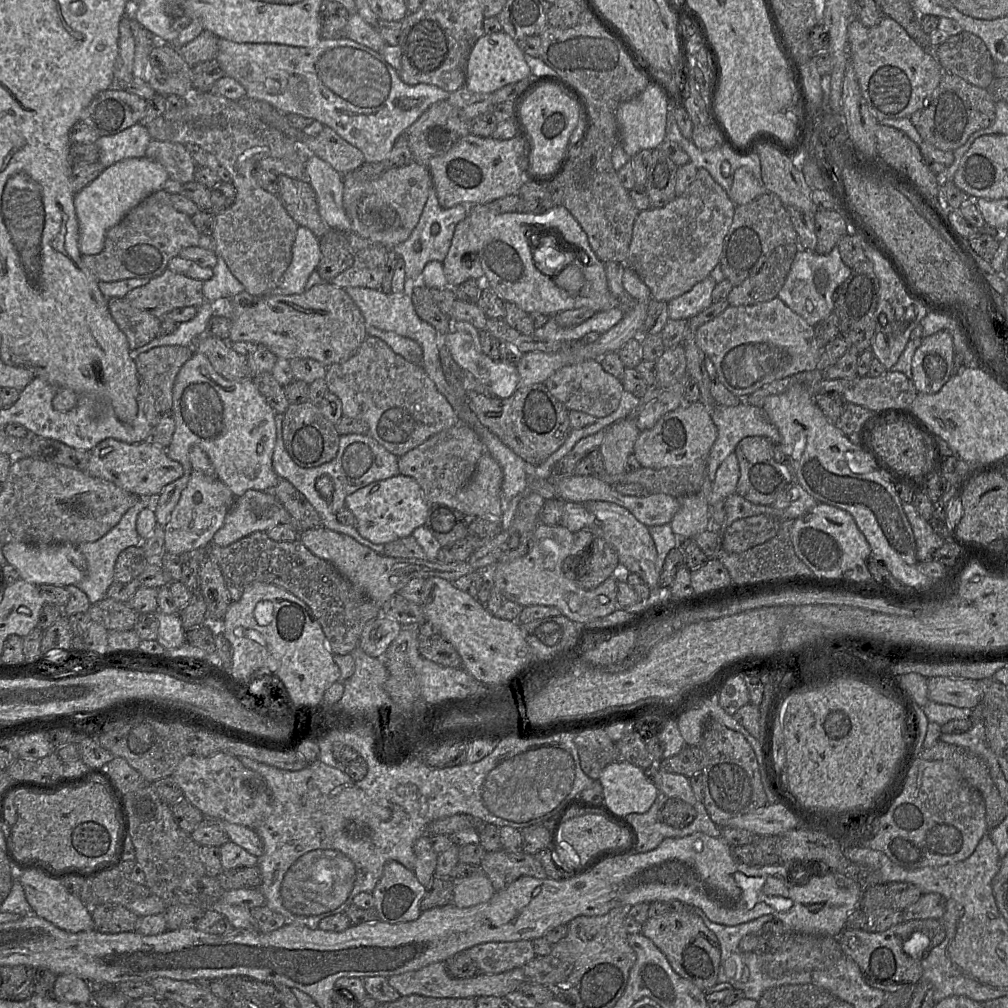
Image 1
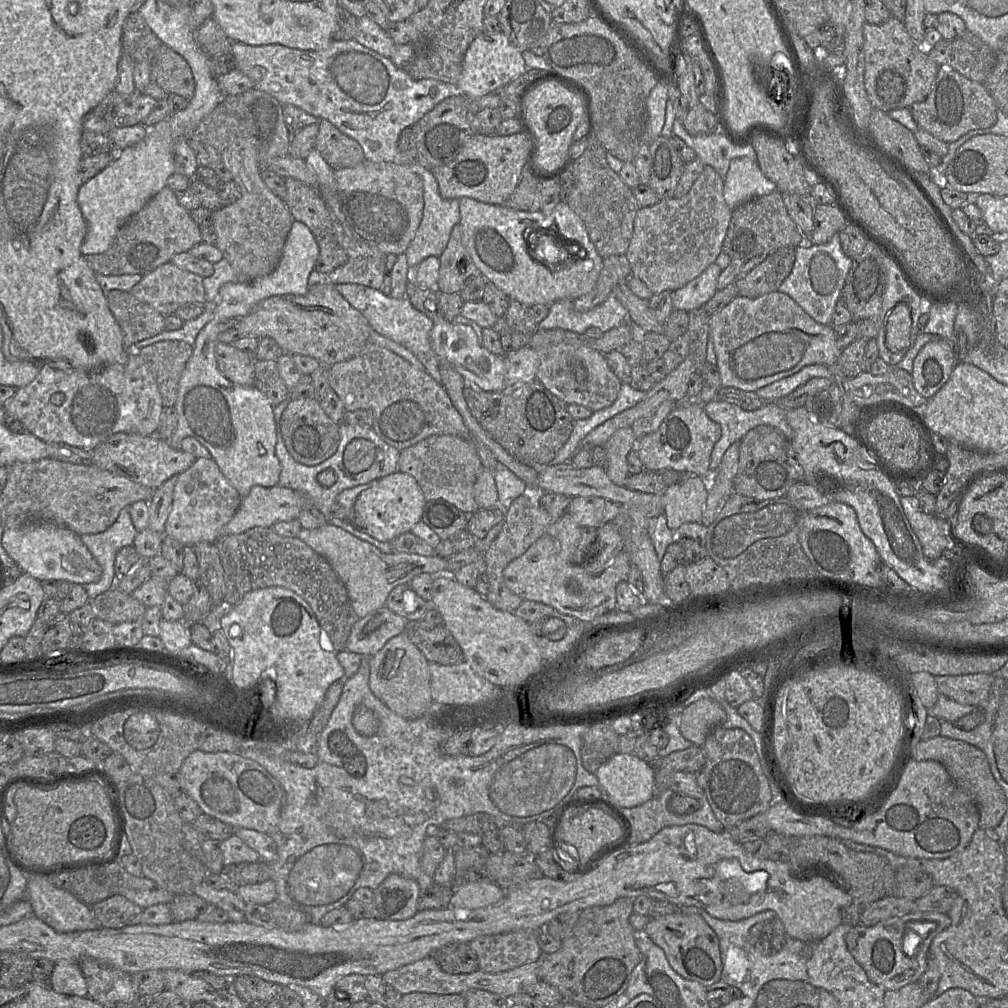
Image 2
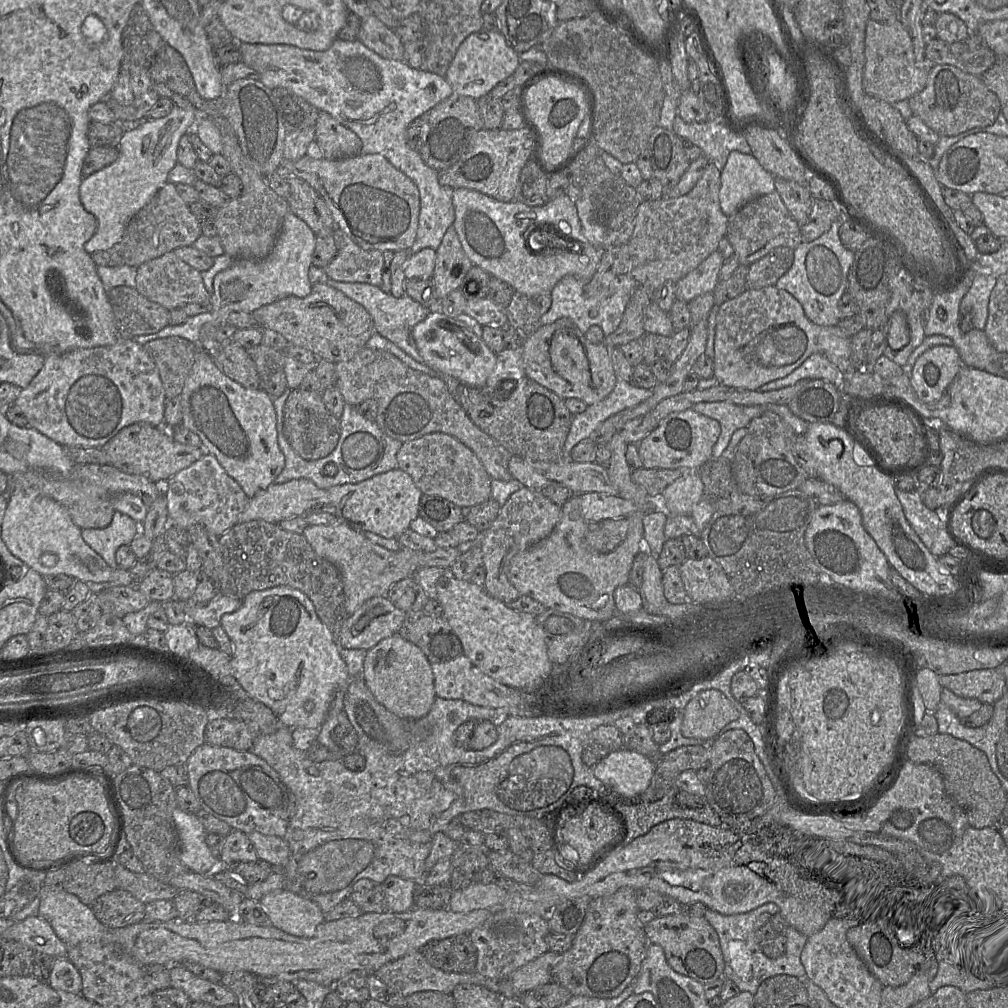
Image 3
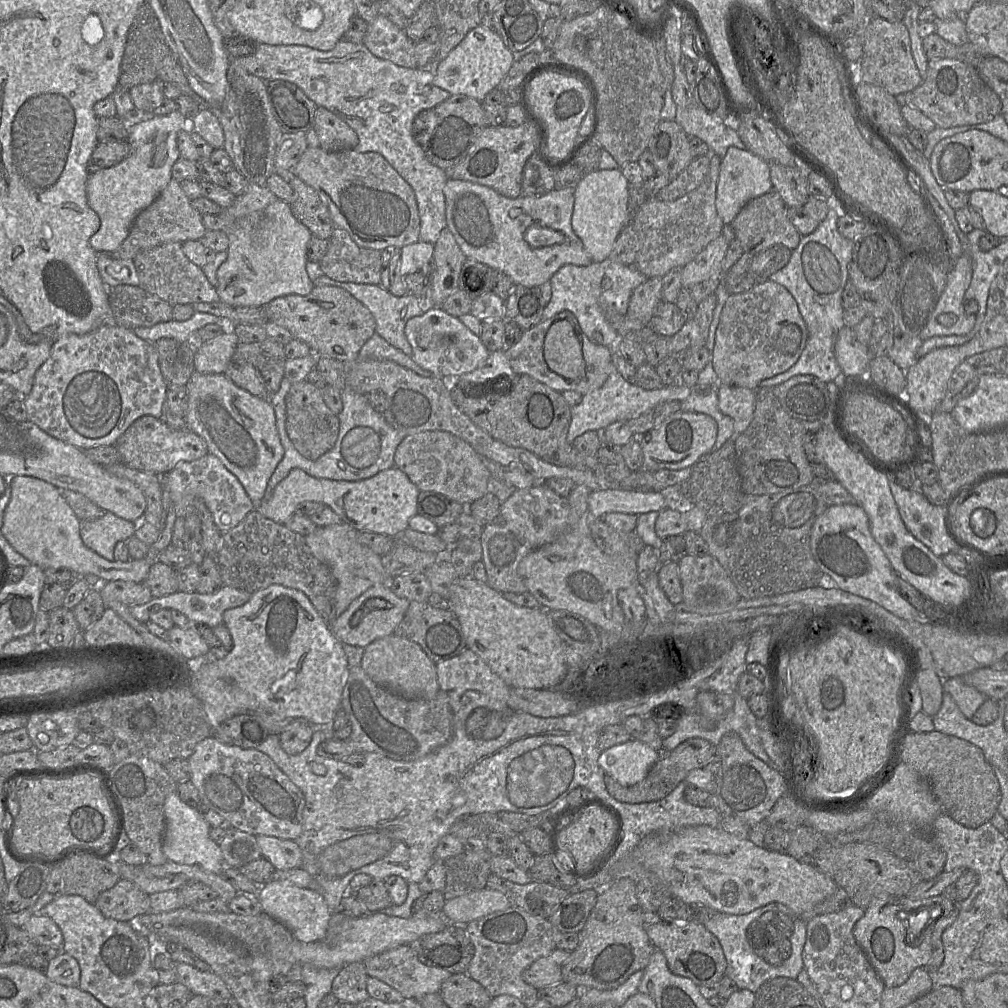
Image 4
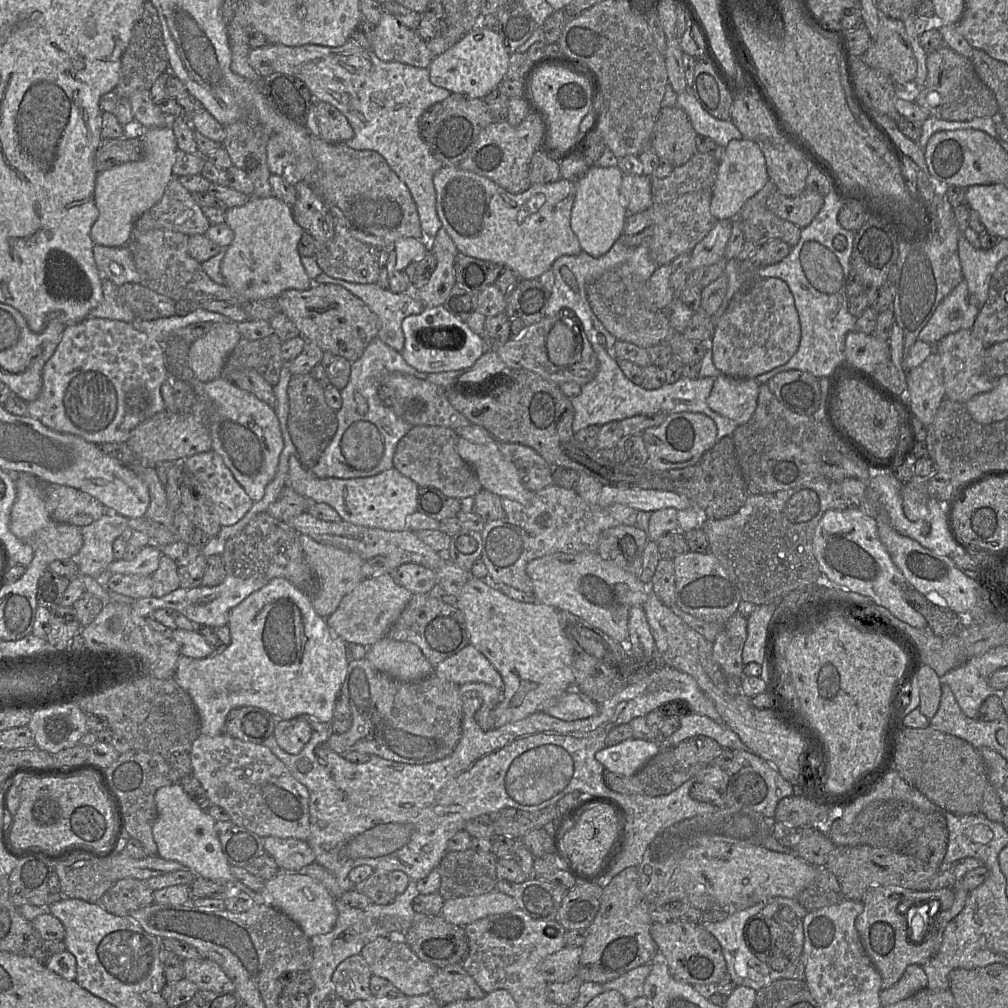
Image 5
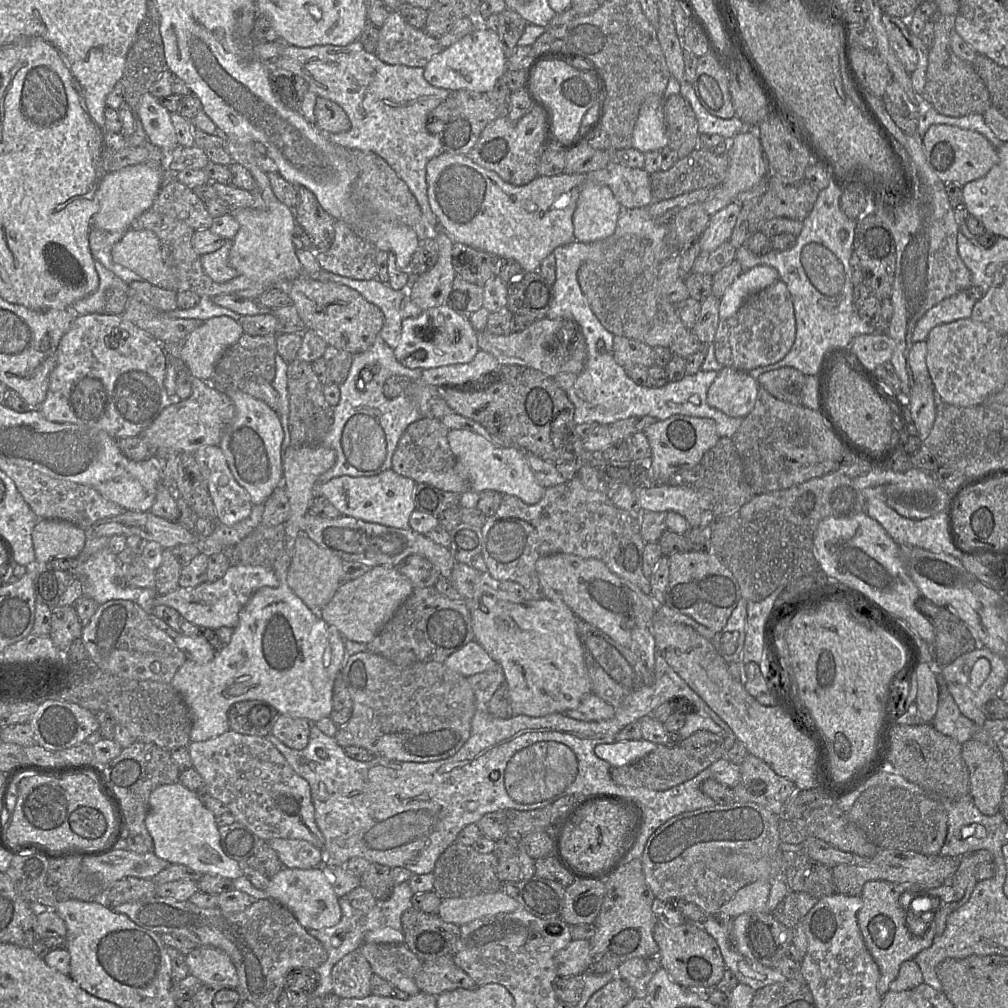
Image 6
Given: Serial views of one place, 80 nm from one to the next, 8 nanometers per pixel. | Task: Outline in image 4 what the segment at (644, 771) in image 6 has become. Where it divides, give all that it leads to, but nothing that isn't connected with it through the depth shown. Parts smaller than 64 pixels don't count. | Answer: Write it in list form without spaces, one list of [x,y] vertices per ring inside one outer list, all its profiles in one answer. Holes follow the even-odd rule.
[[[690,738],[682,742],[672,751],[661,752],[661,757],[653,765],[647,776],[632,786],[623,786],[610,775],[604,774],[604,781],[608,793],[616,800],[624,803],[642,803],[657,801],[670,794],[693,769],[703,768],[715,755],[715,747],[703,738]]]

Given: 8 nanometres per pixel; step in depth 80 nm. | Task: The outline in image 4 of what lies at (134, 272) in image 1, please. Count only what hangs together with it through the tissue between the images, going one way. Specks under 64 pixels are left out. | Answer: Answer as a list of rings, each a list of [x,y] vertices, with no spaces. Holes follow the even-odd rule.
[[[172,178],[171,181],[169,182],[168,186],[163,190],[163,192],[159,195],[159,197],[156,198],[155,201],[151,205],[149,205],[147,208],[145,208],[143,211],[141,211],[138,214],[138,216],[136,217],[136,219],[134,220],[134,222],[131,226],[131,229],[130,229],[130,232],[129,232],[127,238],[122,242],[122,244],[119,246],[119,248],[112,252],[98,252],[98,253],[106,253],[106,254],[109,254],[109,256],[111,256],[112,258],[119,259],[119,260],[133,260],[134,257],[139,252],[144,251],[144,250],[149,250],[149,249],[152,249],[154,247],[157,247],[157,246],[163,245],[163,244],[173,243],[173,242],[184,243],[189,240],[200,240],[204,236],[205,232],[206,232],[206,228],[204,227],[203,222],[202,222],[202,215],[191,206],[191,200],[186,196],[186,194],[182,190],[182,188],[180,186],[180,181],[177,181]]]

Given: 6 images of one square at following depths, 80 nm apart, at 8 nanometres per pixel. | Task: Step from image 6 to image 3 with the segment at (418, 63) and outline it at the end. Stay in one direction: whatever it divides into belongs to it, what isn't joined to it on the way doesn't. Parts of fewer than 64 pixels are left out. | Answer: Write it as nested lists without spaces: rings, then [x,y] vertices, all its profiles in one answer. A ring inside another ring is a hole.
[[[376,16],[361,19],[358,40],[383,58],[403,61],[404,43],[393,29],[384,25]]]

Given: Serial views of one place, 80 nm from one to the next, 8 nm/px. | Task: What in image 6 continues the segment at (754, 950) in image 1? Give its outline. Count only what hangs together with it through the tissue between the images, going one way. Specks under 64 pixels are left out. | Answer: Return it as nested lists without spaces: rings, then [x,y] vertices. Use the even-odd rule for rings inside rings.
[[[751,913],[733,918],[733,931],[727,937],[724,929],[713,917],[701,924],[702,928],[717,942],[725,966],[730,969],[738,982],[750,986],[755,992],[762,987],[785,981],[787,978],[775,968],[759,963],[746,943],[746,929]]]

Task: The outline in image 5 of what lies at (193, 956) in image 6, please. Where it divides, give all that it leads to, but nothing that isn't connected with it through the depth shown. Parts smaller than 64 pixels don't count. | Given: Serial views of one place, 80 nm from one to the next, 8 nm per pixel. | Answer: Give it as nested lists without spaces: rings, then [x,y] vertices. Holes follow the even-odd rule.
[[[201,958],[183,960],[184,978],[195,984],[198,990],[230,993],[235,986],[215,962]]]

